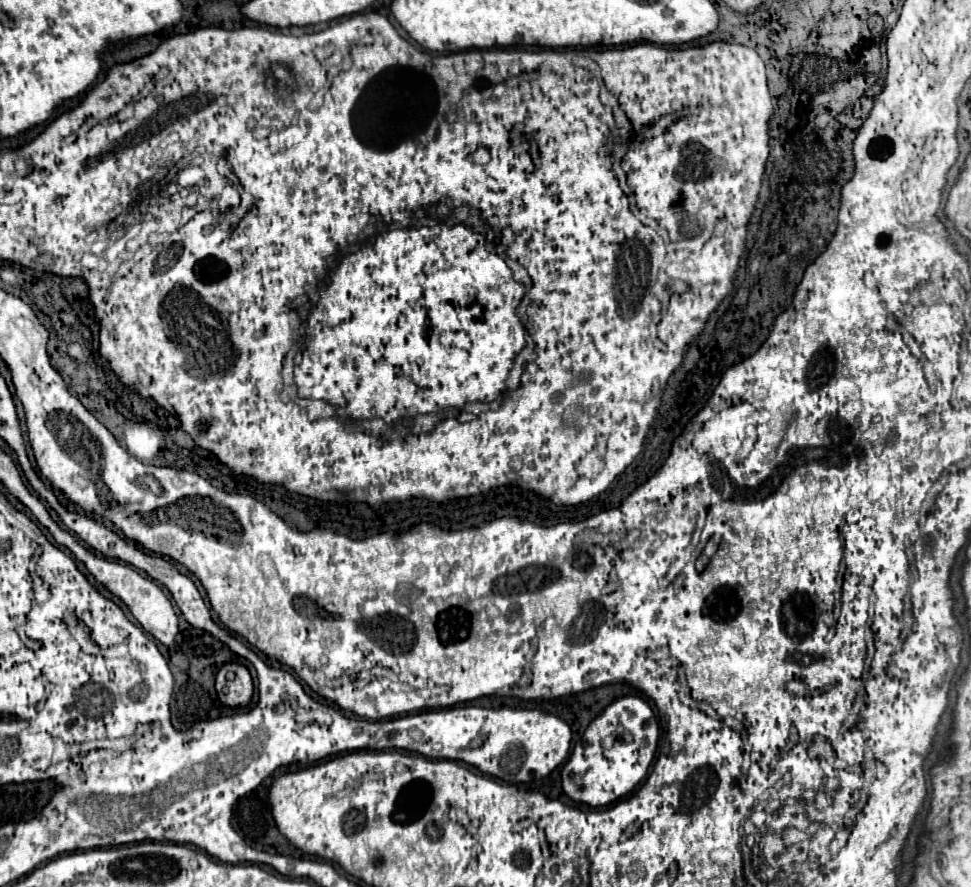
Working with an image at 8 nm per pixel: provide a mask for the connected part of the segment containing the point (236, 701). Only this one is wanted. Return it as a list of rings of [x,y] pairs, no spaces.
[[[224,663],[216,675],[216,691],[224,705],[242,707],[248,705],[252,697],[252,677],[250,671],[240,663]]]

